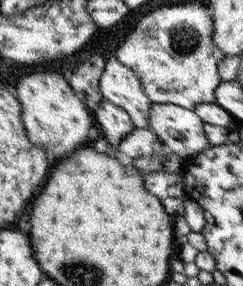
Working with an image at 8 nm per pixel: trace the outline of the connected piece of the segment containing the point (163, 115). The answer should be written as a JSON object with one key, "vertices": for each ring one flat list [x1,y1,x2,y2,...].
{"vertices":[[151,104,148,124,159,141,178,157,188,160,210,146,202,131,203,122,193,110]]}

